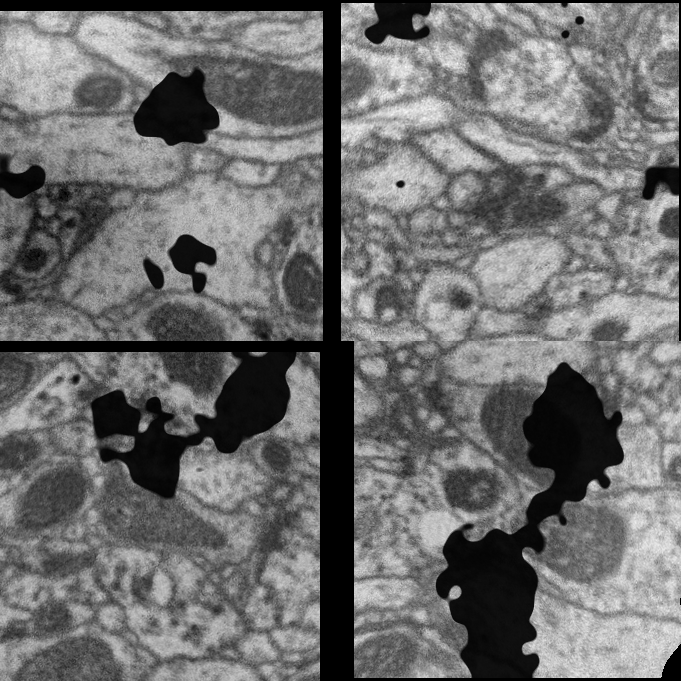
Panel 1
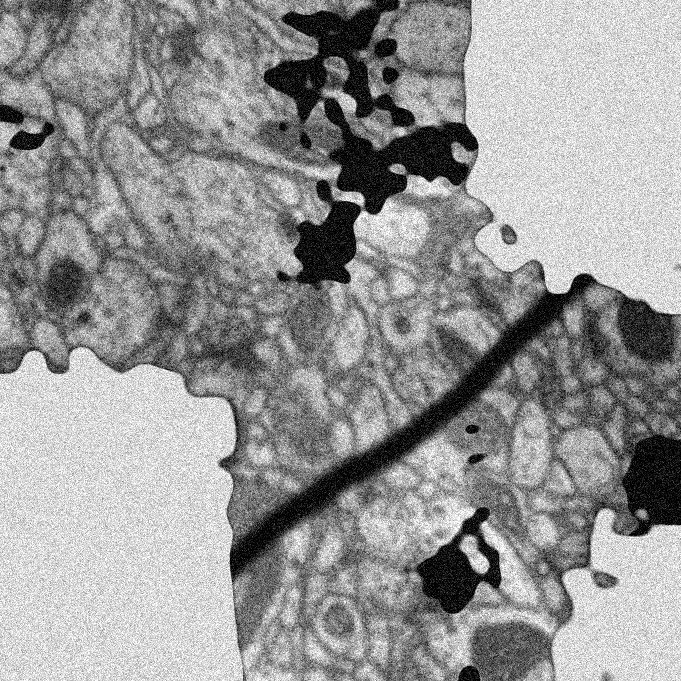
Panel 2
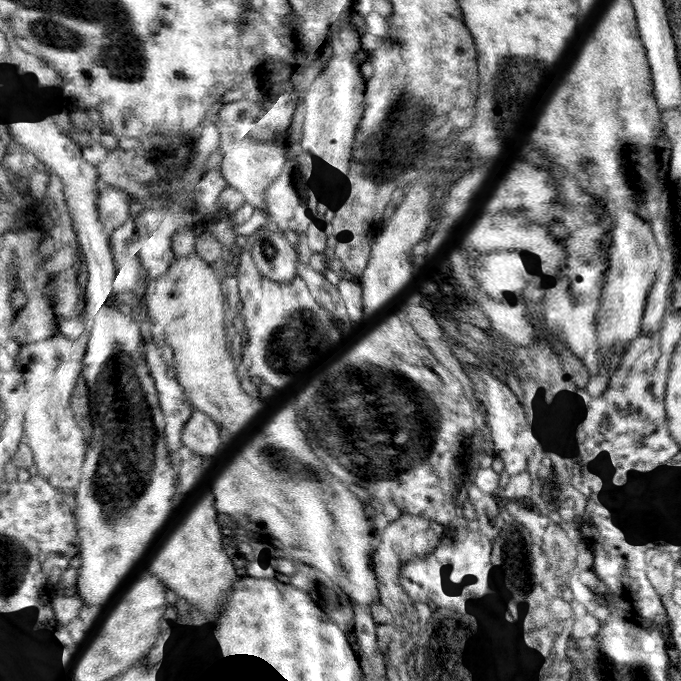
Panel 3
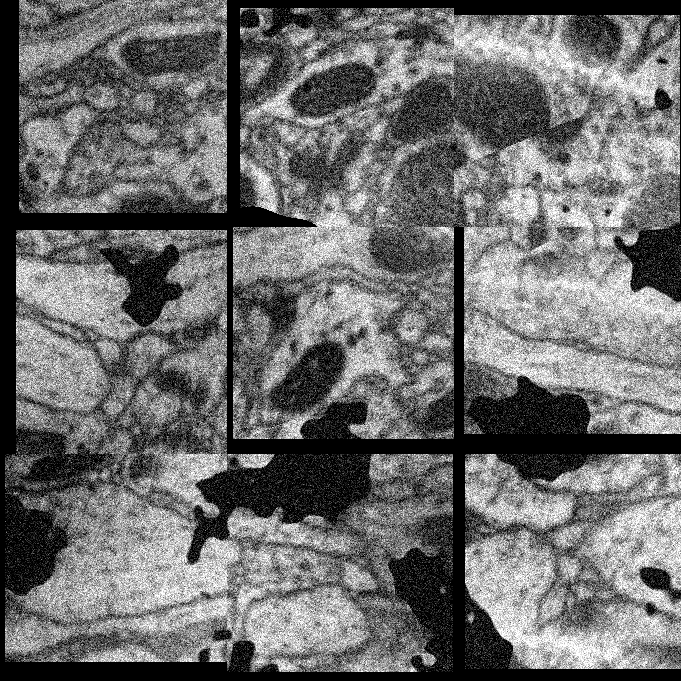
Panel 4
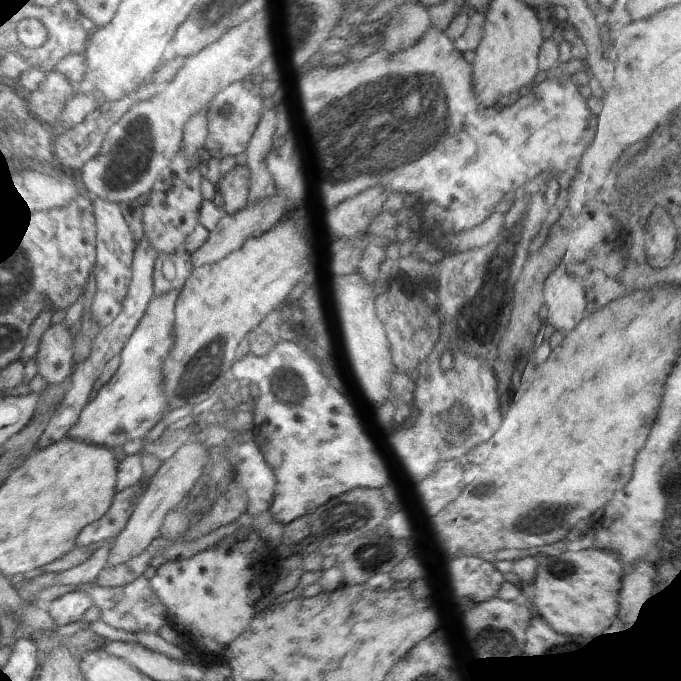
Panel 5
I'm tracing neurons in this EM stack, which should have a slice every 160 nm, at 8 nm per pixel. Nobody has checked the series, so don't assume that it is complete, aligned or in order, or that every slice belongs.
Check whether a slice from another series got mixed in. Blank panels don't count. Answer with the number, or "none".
2

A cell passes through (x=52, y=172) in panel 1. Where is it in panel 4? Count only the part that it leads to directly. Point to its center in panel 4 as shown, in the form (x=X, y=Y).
(x=21, y=358)

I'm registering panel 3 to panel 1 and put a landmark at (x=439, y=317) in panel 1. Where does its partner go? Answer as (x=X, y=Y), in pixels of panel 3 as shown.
(x=285, y=207)

